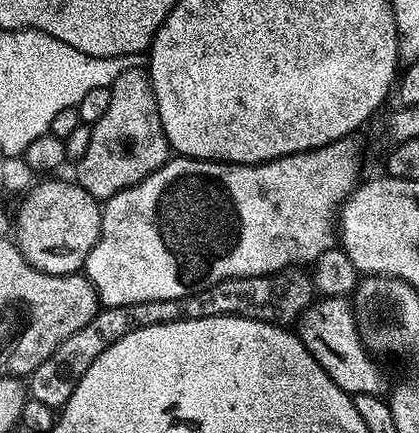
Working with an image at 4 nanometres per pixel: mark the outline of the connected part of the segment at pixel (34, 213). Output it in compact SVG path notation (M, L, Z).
M41 180L17 214L16 245L32 266L48 274L76 274L101 235L102 203L76 181Z

